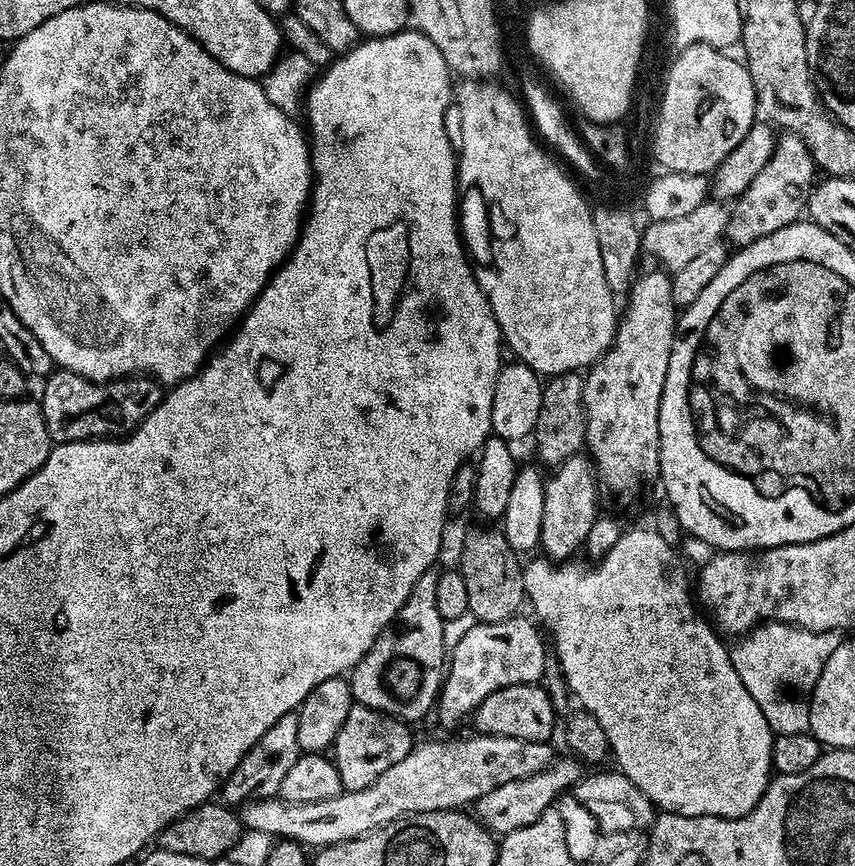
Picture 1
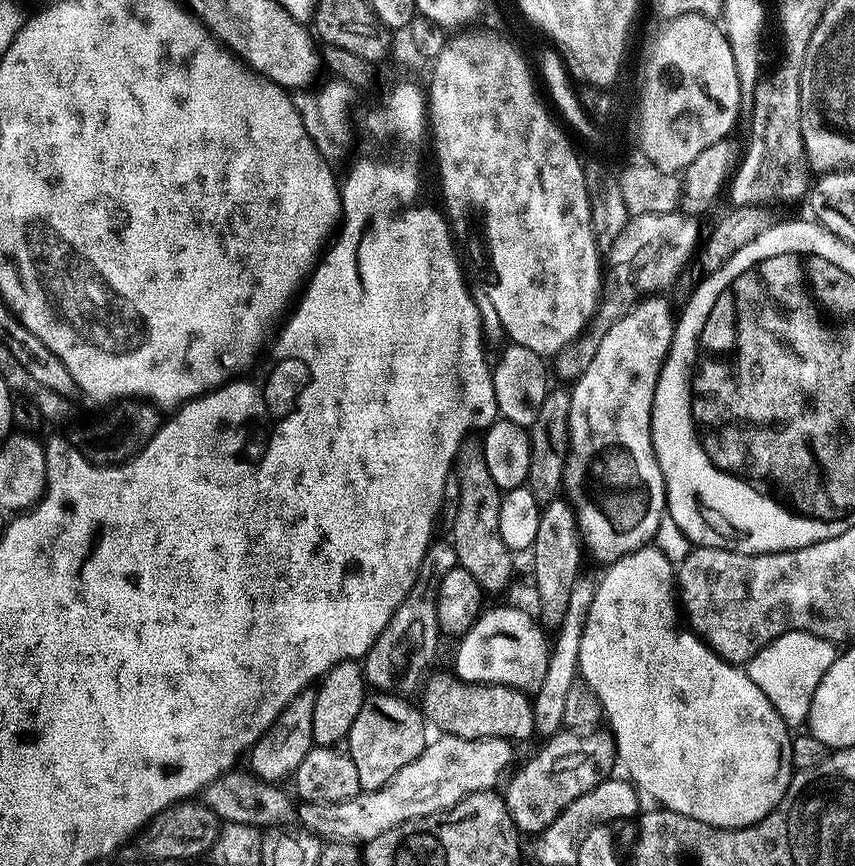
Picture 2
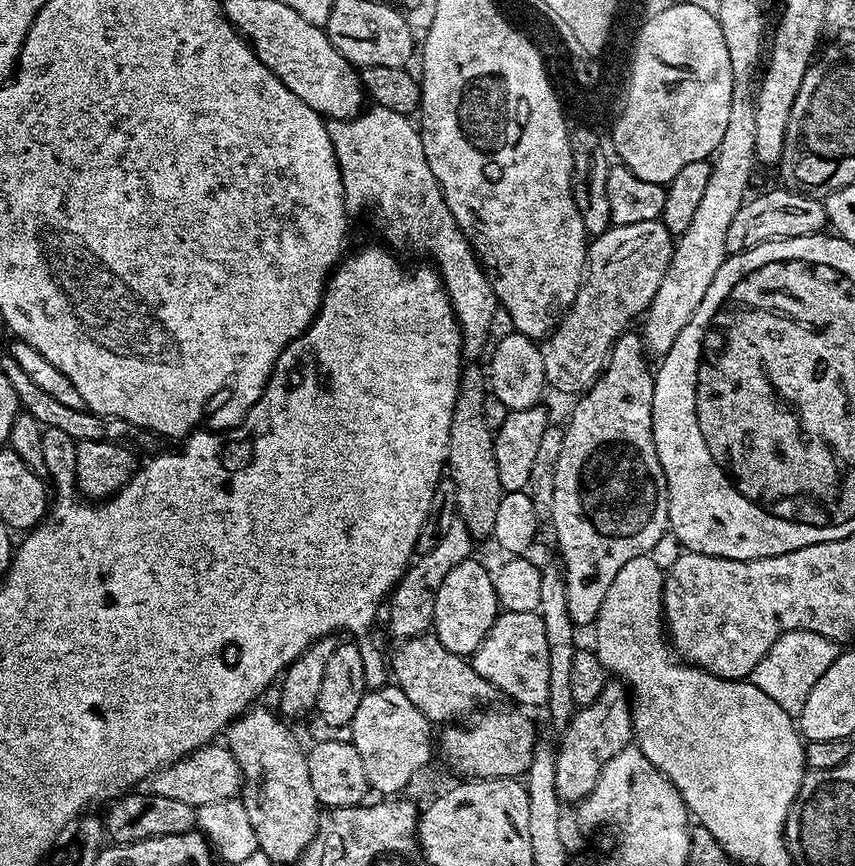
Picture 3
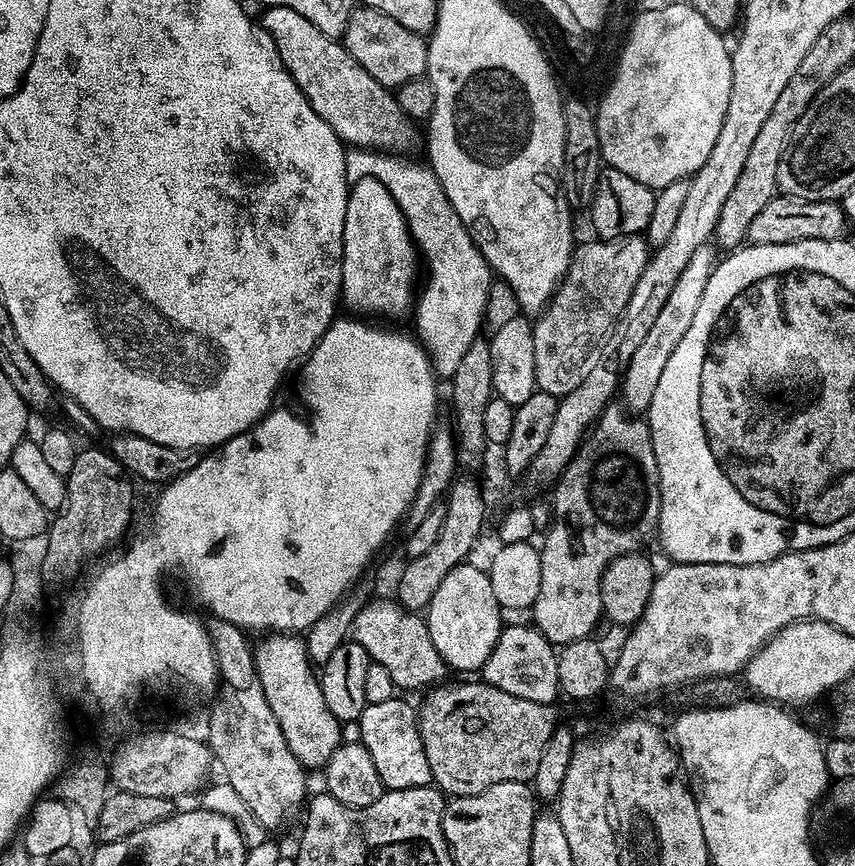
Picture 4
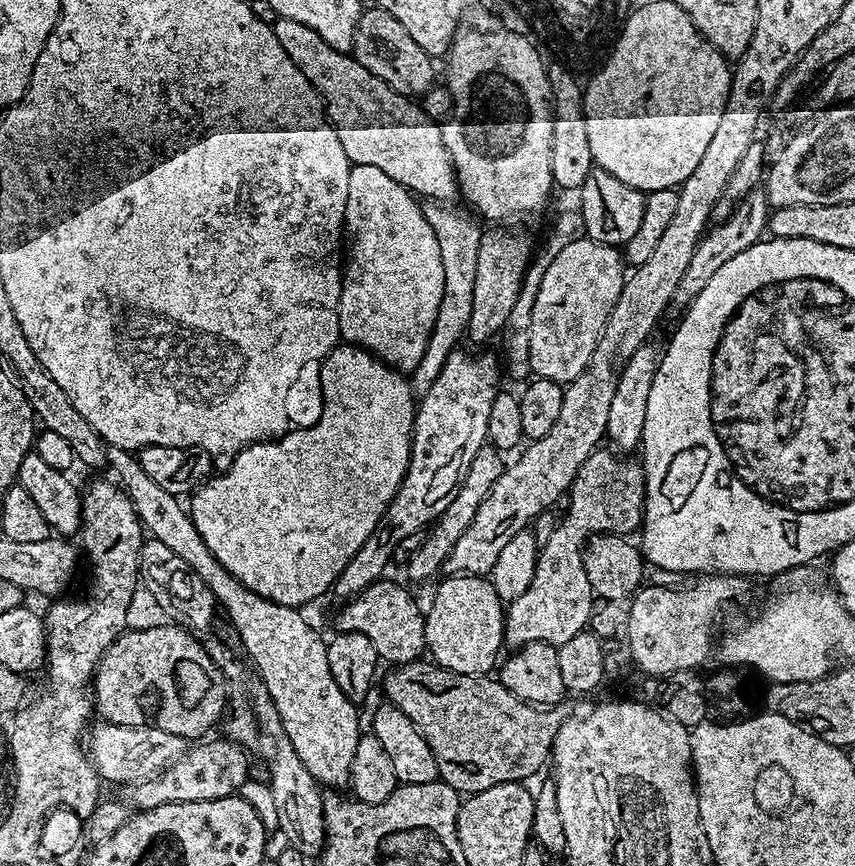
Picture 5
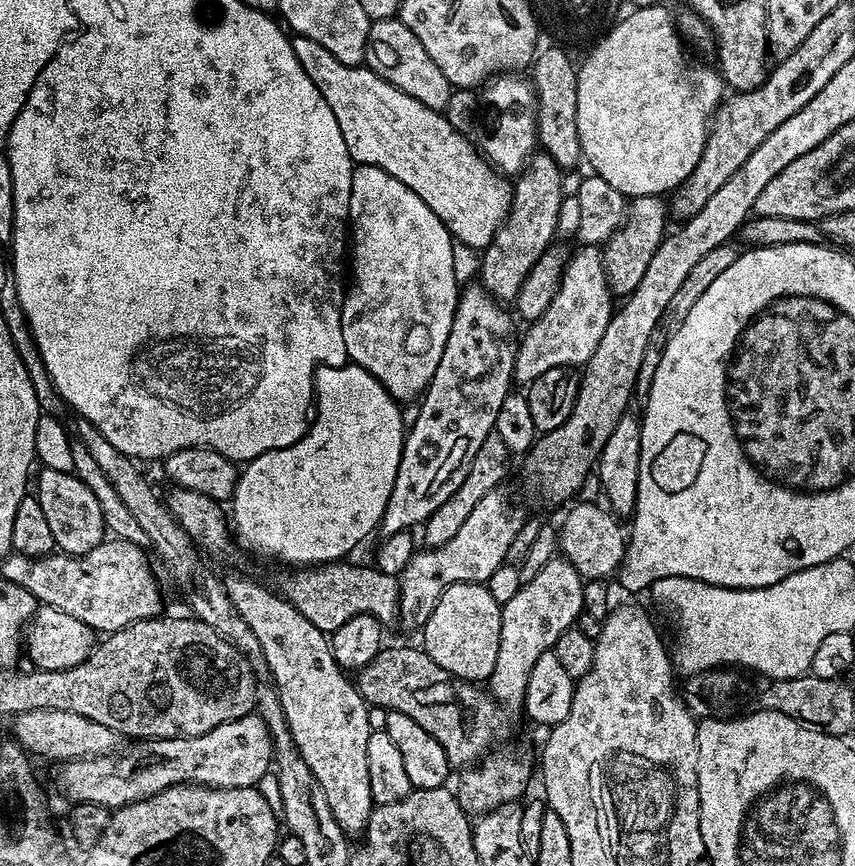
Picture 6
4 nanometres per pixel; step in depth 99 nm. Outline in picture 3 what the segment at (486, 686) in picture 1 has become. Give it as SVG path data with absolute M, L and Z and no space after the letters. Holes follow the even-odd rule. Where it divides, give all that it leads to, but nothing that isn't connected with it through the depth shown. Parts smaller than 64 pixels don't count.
M501 611L490 626L482 646L470 657L472 669L486 682L496 687L497 693L509 696L509 701L520 706L548 703L550 686L550 646L546 646L546 626L542 626L539 611Z

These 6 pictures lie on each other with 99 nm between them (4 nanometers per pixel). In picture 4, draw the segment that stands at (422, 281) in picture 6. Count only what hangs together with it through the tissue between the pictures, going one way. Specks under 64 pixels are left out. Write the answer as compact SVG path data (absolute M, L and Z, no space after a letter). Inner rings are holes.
M364 176L362 179L355 181L348 189L348 201L346 202L346 222L344 223L344 257L342 258L342 282L340 283L340 295L343 303L349 304L353 313L359 314L364 318L380 318L376 316L400 316L404 311L411 309L414 304L414 289L418 284L418 276L416 280L416 264L418 268L418 253L416 243L412 240L412 235L408 229L406 218L402 214L402 210L398 210L398 202L394 202L394 198L390 198L390 190L386 190L386 186L382 186L382 182L378 182L378 178L373 176Z

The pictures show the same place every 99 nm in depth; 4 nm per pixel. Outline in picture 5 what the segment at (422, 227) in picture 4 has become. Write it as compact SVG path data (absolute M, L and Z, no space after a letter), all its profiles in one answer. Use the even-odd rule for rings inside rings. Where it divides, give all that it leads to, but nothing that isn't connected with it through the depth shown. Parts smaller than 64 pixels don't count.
M428 202L423 205L424 217L430 224L430 230L434 230L434 238L438 240L438 254L442 254L442 278L444 289L442 290L442 304L438 306L438 318L434 322L434 330L430 334L430 342L426 342L426 354L422 354L422 362L410 374L413 397L419 398L434 386L434 378L442 372L442 366L446 366L446 358L450 358L452 352L457 351L456 344L465 339L470 322L470 306L474 306L474 273L478 267L478 246L482 235L482 228L475 224L475 219L470 220L466 216L455 212L452 206L444 202Z

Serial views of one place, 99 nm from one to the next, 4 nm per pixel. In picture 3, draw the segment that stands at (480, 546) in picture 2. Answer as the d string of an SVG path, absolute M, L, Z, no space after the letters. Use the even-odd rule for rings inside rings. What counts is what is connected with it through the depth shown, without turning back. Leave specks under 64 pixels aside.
M468 366L460 373L460 385L450 414L450 438L446 461L447 479L452 479L452 492L456 495L456 513L466 526L473 541L480 542L492 536L498 504L505 496L502 482L498 482L498 462L494 458L494 432L486 415L486 372L483 367Z

